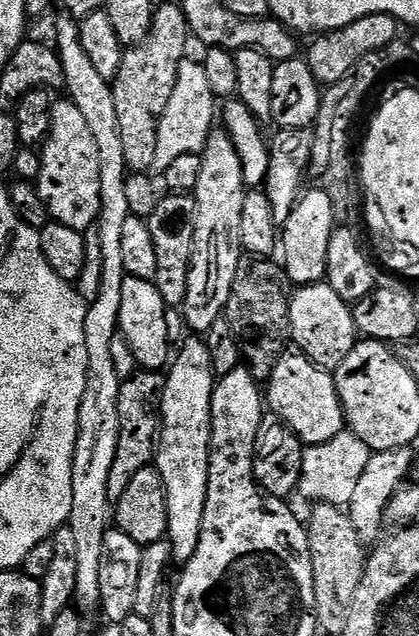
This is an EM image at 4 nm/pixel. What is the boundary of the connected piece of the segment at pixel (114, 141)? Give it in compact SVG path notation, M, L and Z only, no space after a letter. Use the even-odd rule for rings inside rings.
M62 16L62 19L54 26L54 34L58 37L56 49L64 72L64 90L70 93L67 94L69 101L74 102L76 108L80 108L84 121L88 123L88 128L92 131L92 140L96 140L96 152L100 152L100 212L96 229L100 236L100 253L104 256L104 277L100 279L100 296L96 296L96 300L87 305L84 320L84 344L88 348L88 376L86 377L84 400L80 400L78 439L72 460L72 512L68 523L76 540L76 588L74 589L73 605L81 610L83 615L90 616L90 614L97 615L102 605L100 600L100 552L104 552L104 536L112 526L112 503L108 496L108 475L112 472L112 460L116 460L116 444L120 440L118 401L123 383L123 379L116 376L116 363L112 360L112 340L119 337L120 334L118 329L120 295L124 288L124 280L128 276L124 268L122 253L120 253L122 229L132 215L124 192L128 171L124 160L124 144L120 144L120 128L116 124L116 100L113 85L106 82L104 76L99 76L96 73L96 67L88 61L88 55L84 53L84 44L80 44L80 32L75 19Z

